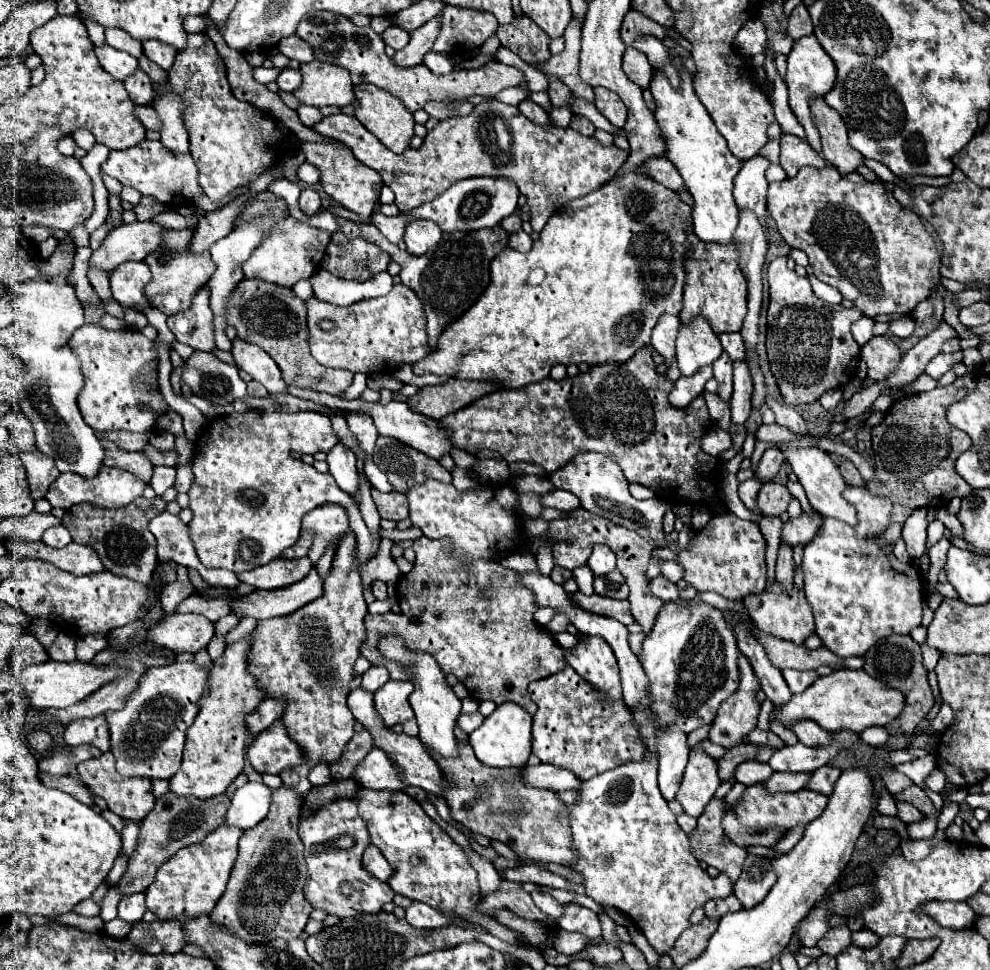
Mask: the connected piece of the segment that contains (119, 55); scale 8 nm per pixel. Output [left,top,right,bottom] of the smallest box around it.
[95,44,137,80]

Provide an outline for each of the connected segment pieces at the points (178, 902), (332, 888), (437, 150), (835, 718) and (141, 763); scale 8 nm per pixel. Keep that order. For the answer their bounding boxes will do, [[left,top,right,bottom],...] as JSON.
[[147,826,243,920],[299,800,395,918],[313,100,627,232],[775,670,905,734],[105,662,209,780]]

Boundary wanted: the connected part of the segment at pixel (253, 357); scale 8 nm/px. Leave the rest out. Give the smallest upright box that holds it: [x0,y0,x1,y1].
[231,336,287,394]

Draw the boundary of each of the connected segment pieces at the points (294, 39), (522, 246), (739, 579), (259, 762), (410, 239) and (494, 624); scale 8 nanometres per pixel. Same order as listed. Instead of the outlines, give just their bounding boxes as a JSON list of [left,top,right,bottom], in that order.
[[279,34,313,64],[509,230,533,252],[677,512,767,600],[249,720,301,774],[405,220,443,256],[361,538,565,714]]

